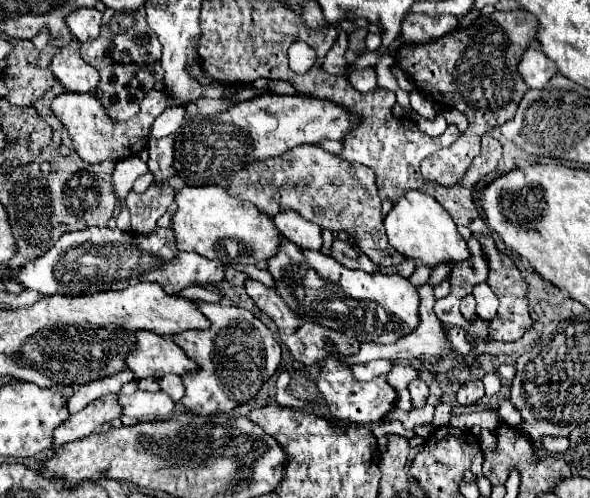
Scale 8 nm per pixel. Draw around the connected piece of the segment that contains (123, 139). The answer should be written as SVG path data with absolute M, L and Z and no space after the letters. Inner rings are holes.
M150 91L142 99L140 113L126 123L112 121L106 115L104 107L100 105L98 97L94 97L94 93L62 93L62 95L54 97L54 101L50 103L50 109L60 119L60 123L66 127L72 147L78 153L78 157L86 163L100 163L106 159L122 161L126 157L138 155L148 143L148 135L150 135L154 119L164 109L168 109L168 101L164 101L164 91Z

